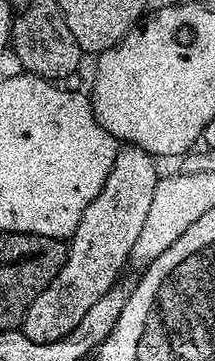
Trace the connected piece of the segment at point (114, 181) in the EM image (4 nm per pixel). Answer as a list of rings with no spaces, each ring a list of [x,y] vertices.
[[[125,146],[118,151],[103,190],[89,203],[68,241],[65,264],[51,286],[47,286],[27,310],[23,325],[27,338],[35,342],[63,339],[83,322],[83,314],[118,283],[117,275],[124,270],[125,263],[130,263],[135,238],[139,238],[147,210],[151,210],[151,198],[159,179],[157,164],[158,161],[142,148]]]

